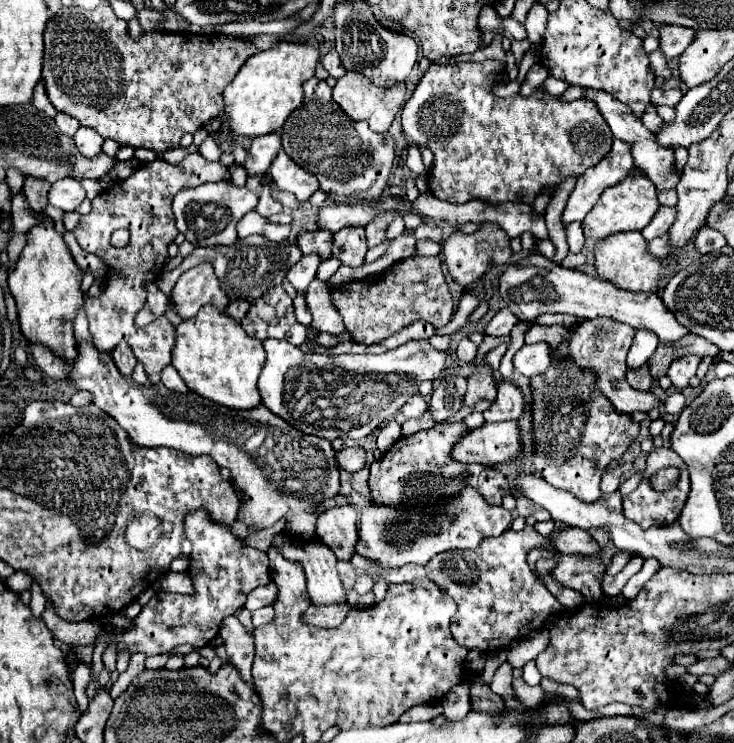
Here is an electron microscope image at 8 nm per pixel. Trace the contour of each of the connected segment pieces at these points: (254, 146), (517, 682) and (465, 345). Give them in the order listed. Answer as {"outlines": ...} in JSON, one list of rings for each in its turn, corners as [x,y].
{"outlines":[[[[271,132],[271,136],[259,136],[259,140],[251,140],[251,146],[247,148],[247,160],[243,164],[247,176],[265,176],[271,160],[279,152],[279,132]]],[[[523,678],[513,680],[513,696],[523,706],[541,706],[543,704],[543,688],[541,686],[527,686]]],[[[463,338],[463,340],[459,340],[455,354],[461,362],[473,362],[477,356],[477,346],[469,338]]]]}

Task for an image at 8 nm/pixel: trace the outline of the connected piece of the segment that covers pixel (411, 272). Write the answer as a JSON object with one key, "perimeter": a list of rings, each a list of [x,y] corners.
{"perimeter":[[[439,256],[407,258],[391,264],[377,280],[359,280],[337,288],[333,286],[331,302],[349,328],[351,338],[365,346],[377,344],[417,320],[441,328],[453,316],[453,300],[441,272]]]}

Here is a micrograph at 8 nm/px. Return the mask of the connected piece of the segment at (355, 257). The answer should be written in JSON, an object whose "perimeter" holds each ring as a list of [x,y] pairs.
{"perimeter":[[[343,228],[333,234],[333,256],[347,266],[361,266],[367,252],[363,228]]]}

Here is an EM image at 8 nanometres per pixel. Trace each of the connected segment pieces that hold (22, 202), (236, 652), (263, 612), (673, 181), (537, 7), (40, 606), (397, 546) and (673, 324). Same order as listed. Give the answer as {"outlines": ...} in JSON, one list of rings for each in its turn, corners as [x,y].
{"outlines":[[[[17,194],[13,198],[13,204],[11,204],[11,230],[9,230],[9,236],[27,232],[35,222],[37,222],[37,216],[29,208],[25,196],[23,194]]],[[[229,616],[221,624],[219,636],[225,642],[229,662],[239,668],[239,674],[243,680],[251,680],[251,664],[255,656],[255,644],[253,644],[253,632],[245,628],[237,616]]],[[[265,606],[261,610],[255,610],[253,612],[253,626],[259,628],[259,626],[265,626],[271,622],[271,616],[273,616],[273,606]]],[[[585,88],[585,96],[587,100],[593,100],[599,108],[599,112],[603,114],[603,118],[607,120],[611,132],[615,138],[619,140],[627,140],[631,144],[631,154],[635,158],[635,166],[643,172],[645,178],[649,178],[655,188],[659,192],[665,192],[665,190],[675,190],[679,178],[681,178],[681,172],[675,170],[675,156],[669,148],[659,148],[659,144],[655,144],[655,140],[651,140],[651,132],[647,128],[643,128],[641,120],[637,116],[631,116],[631,110],[621,104],[619,100],[615,100],[609,92],[603,92],[603,90],[595,90],[595,88]]],[[[533,4],[527,18],[525,18],[525,30],[527,30],[527,38],[531,40],[531,44],[539,44],[545,32],[545,24],[547,24],[547,10],[543,8],[543,4]]],[[[35,582],[35,586],[31,586],[31,602],[29,602],[29,608],[31,610],[37,610],[37,616],[41,616],[43,610],[45,610],[45,600],[41,596],[41,588],[39,588],[37,582]]],[[[465,486],[459,494],[453,494],[445,500],[439,502],[435,510],[421,510],[421,508],[393,508],[393,506],[383,506],[383,504],[369,504],[361,510],[359,518],[359,540],[357,540],[357,554],[375,562],[381,568],[401,568],[405,564],[427,564],[433,556],[455,550],[455,548],[477,548],[485,538],[499,536],[503,534],[511,524],[509,510],[503,506],[491,506],[485,502],[485,498],[473,488]]],[[[531,254],[525,260],[519,262],[519,266],[507,266],[505,272],[499,276],[499,294],[503,300],[507,300],[507,306],[515,316],[521,320],[535,320],[537,316],[545,312],[565,312],[565,314],[575,314],[579,318],[615,318],[619,322],[625,322],[633,328],[647,328],[653,330],[661,342],[677,342],[683,336],[691,334],[683,324],[671,316],[667,306],[657,294],[649,292],[629,292],[615,288],[607,284],[605,280],[591,278],[583,272],[563,268],[553,264],[541,254]]]]}

